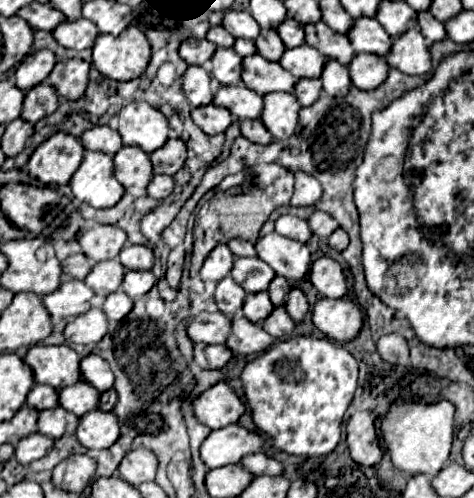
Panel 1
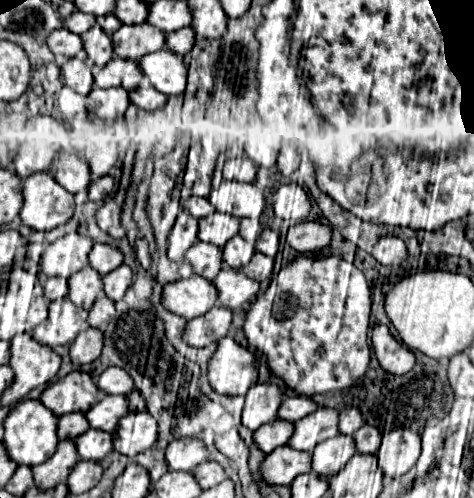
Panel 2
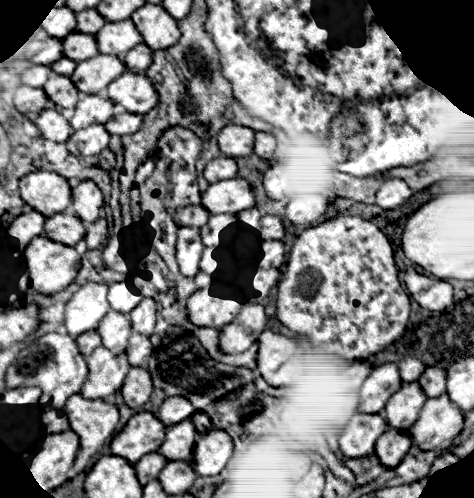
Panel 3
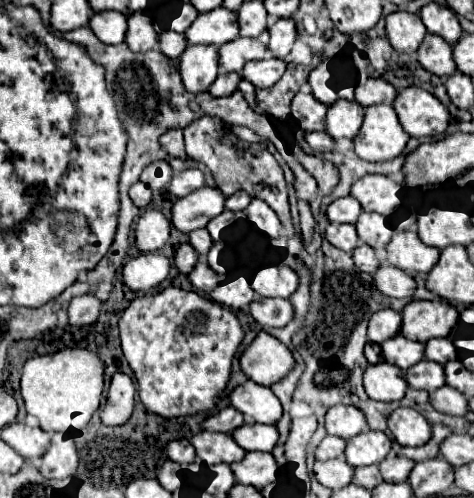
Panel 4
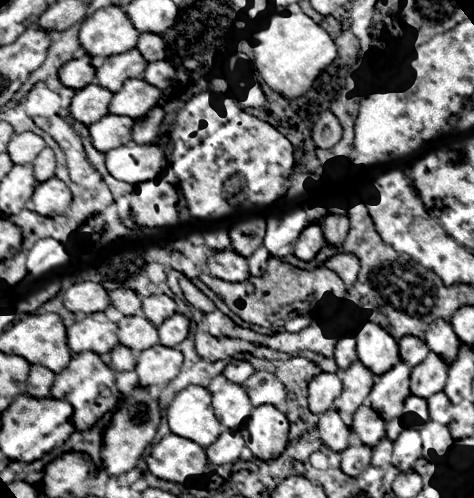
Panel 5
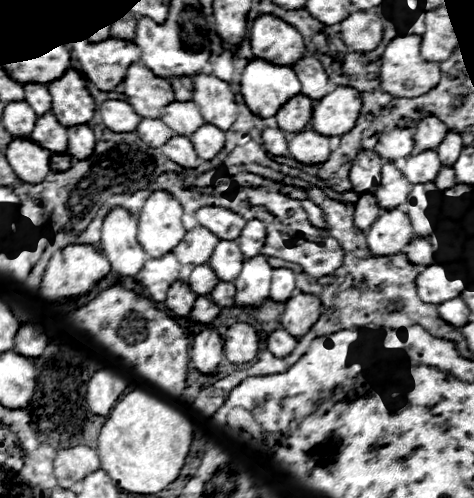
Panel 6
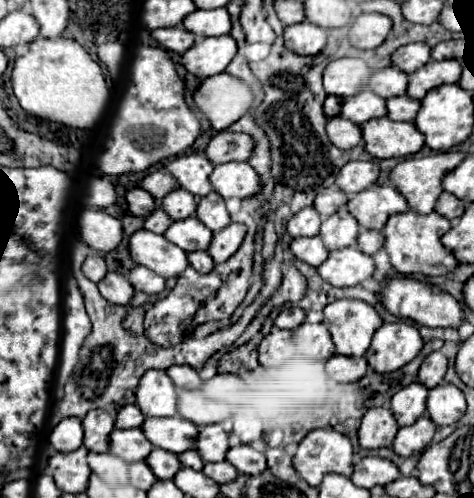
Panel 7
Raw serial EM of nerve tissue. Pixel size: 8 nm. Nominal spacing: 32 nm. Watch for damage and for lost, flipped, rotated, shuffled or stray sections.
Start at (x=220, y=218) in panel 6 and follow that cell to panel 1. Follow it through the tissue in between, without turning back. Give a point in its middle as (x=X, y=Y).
(x=220, y=261)

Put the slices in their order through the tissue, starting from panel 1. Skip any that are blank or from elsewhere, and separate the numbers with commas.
1, 5, 4, 7, 2, 3, 6

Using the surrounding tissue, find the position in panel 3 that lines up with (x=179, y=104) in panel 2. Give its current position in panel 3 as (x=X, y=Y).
(x=159, y=116)

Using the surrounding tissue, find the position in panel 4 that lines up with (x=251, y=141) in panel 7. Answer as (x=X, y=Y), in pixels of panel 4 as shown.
(x=297, y=318)

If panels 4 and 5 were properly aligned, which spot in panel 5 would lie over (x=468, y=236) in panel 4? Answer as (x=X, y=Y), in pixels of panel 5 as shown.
(x=57, y=387)

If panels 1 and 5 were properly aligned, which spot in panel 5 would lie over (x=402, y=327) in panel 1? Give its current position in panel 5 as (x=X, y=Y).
(x=349, y=143)

